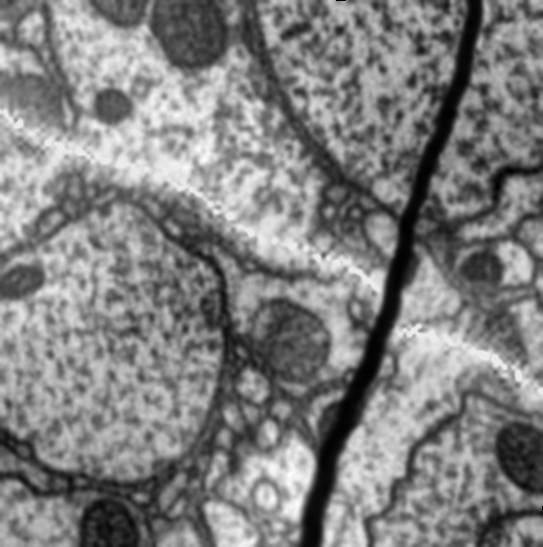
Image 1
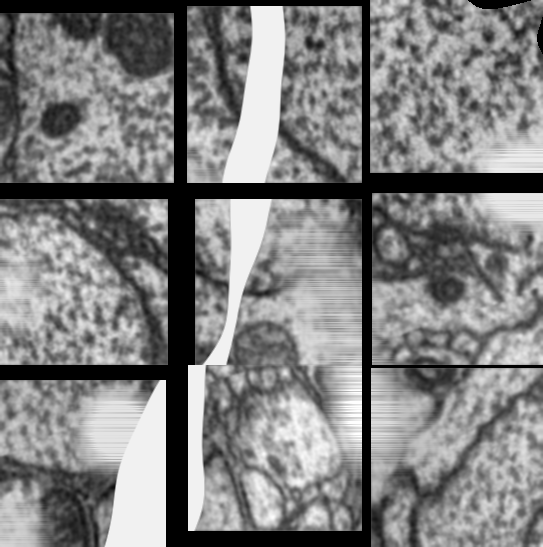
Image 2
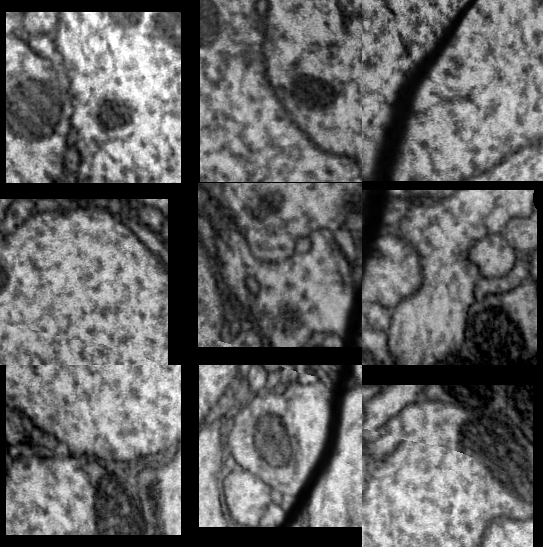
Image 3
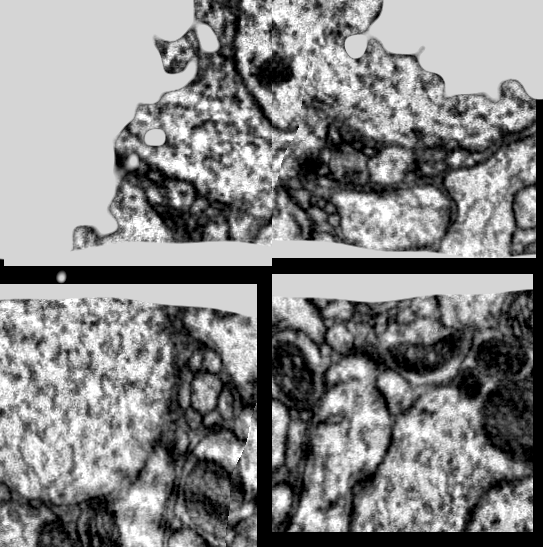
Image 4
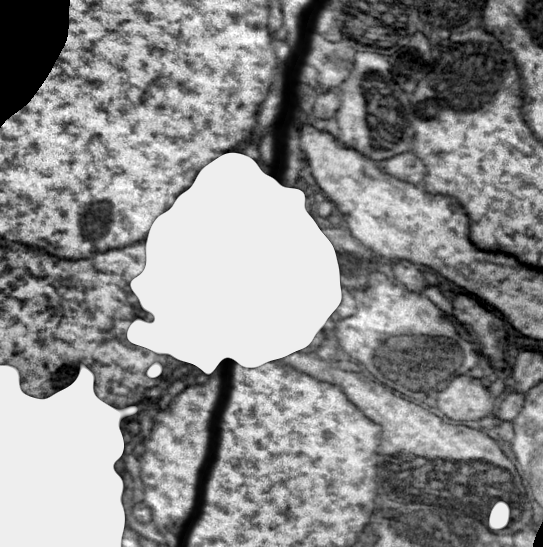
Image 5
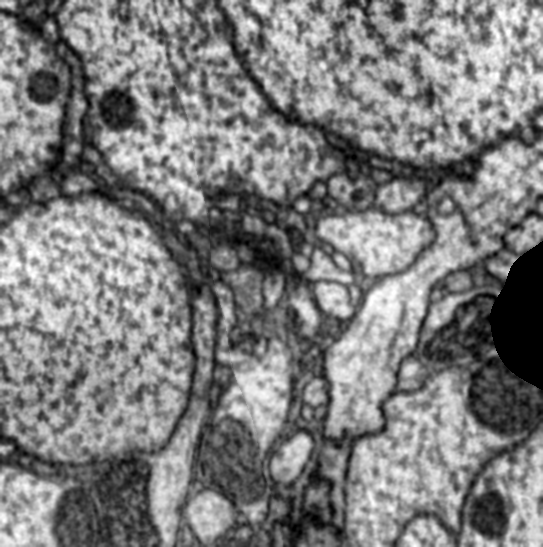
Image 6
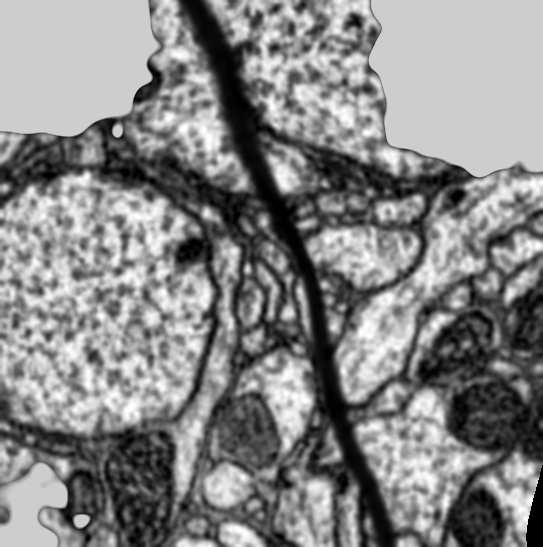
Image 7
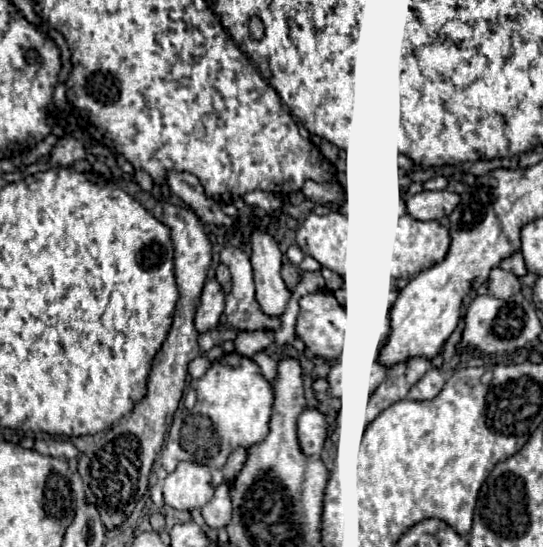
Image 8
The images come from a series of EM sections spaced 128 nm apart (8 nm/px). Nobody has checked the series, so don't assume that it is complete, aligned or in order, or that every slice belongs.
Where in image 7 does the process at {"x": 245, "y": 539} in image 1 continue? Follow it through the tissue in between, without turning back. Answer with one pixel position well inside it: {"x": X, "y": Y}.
{"x": 229, "y": 485}

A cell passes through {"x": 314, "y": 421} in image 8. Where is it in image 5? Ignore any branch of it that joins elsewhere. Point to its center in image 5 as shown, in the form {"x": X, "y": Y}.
{"x": 478, "y": 320}

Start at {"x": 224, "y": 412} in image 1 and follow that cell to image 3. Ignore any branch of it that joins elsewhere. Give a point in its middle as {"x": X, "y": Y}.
{"x": 258, "y": 377}

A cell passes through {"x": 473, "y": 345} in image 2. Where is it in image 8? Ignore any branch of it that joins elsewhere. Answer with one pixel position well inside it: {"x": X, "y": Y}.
{"x": 504, "y": 284}

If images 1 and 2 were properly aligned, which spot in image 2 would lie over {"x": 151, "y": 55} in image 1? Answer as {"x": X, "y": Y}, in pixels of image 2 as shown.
{"x": 106, "y": 72}

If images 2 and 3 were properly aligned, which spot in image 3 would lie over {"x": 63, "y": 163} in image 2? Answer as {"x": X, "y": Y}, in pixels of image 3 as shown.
{"x": 123, "y": 164}

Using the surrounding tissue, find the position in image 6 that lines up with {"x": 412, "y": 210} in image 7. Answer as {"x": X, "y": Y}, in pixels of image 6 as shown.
{"x": 418, "y": 190}

